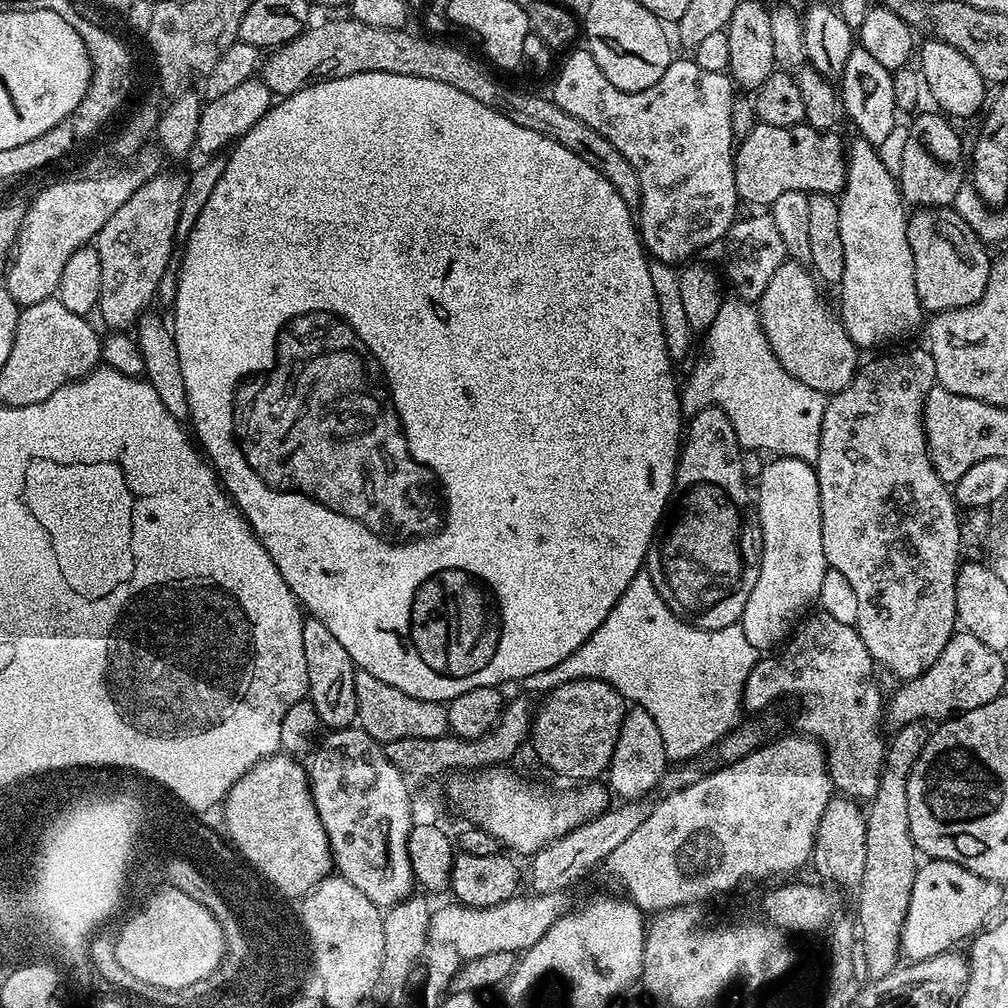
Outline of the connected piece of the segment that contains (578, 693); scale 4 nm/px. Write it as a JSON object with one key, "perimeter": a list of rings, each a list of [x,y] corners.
{"perimeter":[[[565,680],[547,693],[535,709],[530,729],[530,748],[552,772],[569,776],[572,782],[592,782],[607,773],[626,701],[601,680]]]}

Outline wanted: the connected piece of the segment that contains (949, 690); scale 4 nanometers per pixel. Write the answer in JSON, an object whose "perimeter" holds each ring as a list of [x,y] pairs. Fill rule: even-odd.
{"perimeter":[[[960,630],[946,642],[946,650],[938,654],[932,666],[913,680],[903,681],[900,689],[886,704],[886,720],[892,726],[917,722],[943,722],[953,714],[969,712],[978,706],[986,706],[1005,691],[1004,659],[1001,653],[978,642],[974,634]]]}

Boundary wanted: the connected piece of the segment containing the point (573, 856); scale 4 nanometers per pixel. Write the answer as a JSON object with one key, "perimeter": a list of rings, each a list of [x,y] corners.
{"perimeter":[[[625,800],[613,805],[599,815],[598,818],[591,819],[590,822],[583,823],[582,826],[567,832],[560,839],[548,843],[539,851],[533,853],[530,864],[531,888],[539,894],[555,894],[565,891],[565,887],[570,885],[576,878],[585,874],[586,869],[605,861],[616,847],[621,845],[629,835],[642,826],[646,815],[645,809],[639,808],[636,800]]]}

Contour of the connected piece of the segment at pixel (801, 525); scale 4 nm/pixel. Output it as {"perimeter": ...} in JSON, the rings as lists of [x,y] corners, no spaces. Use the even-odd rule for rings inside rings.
{"perimeter":[[[778,456],[769,461],[760,472],[760,481],[754,484],[754,515],[760,525],[758,582],[754,582],[754,590],[750,590],[750,598],[739,623],[746,634],[746,642],[757,650],[775,649],[793,631],[797,621],[809,611],[807,608],[819,601],[822,578],[829,567],[822,554],[822,506],[815,467],[809,461],[789,456]]]}

